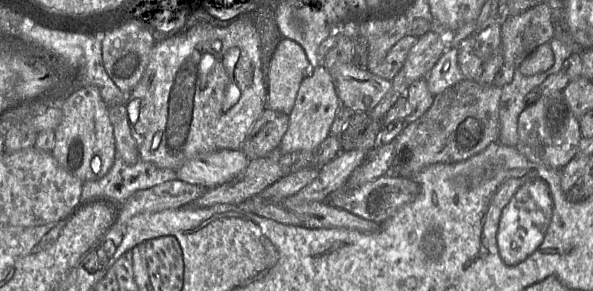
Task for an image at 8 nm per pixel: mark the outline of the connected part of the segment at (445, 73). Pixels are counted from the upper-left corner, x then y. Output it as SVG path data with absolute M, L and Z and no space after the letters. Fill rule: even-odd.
M457 47L447 48L426 77L429 92L433 96L464 79L458 65Z

